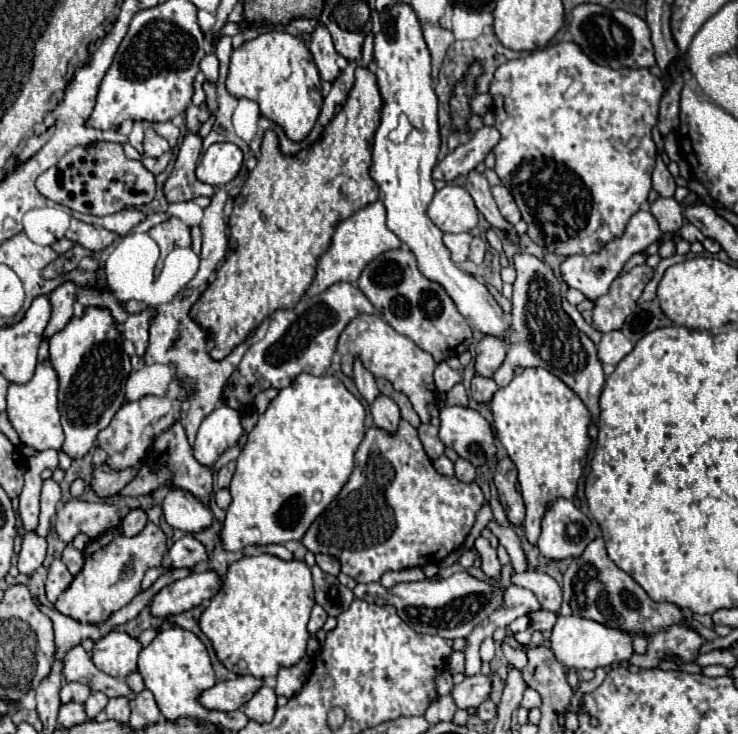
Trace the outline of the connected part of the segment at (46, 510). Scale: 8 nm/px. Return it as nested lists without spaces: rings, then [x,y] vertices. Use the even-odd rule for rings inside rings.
[[[53,478],[45,480],[43,482],[43,490],[41,490],[41,512],[39,512],[39,524],[35,528],[35,534],[39,534],[39,536],[47,536],[49,534],[51,518],[55,516],[59,500],[61,500],[59,484]]]

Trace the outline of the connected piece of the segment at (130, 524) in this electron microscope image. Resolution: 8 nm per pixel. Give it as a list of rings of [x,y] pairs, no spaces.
[[[131,508],[129,514],[127,514],[125,520],[123,520],[123,530],[125,530],[125,534],[133,536],[133,534],[139,534],[139,532],[145,528],[145,524],[147,524],[147,514],[145,514],[145,510],[141,510],[141,508]]]

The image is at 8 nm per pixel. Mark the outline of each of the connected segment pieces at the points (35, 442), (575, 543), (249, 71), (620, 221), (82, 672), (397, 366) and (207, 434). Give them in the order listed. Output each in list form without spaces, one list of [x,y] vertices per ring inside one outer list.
[[[49,360],[37,362],[35,374],[25,384],[9,384],[7,388],[7,414],[17,430],[21,442],[35,450],[59,450],[63,446],[63,428],[57,410],[57,372]]]
[[[557,498],[541,522],[541,536],[537,548],[547,560],[577,558],[589,542],[597,538],[595,524],[579,510],[573,500]]]
[[[269,30],[243,42],[231,52],[229,72],[227,90],[235,98],[253,98],[261,114],[283,126],[291,140],[301,142],[311,132],[323,104],[321,78],[311,50],[299,36],[285,30]]]
[[[559,42],[555,46],[535,50],[525,58],[509,60],[503,66],[499,66],[489,92],[493,94],[495,126],[501,132],[501,140],[493,148],[493,152],[497,156],[495,172],[501,178],[501,184],[513,194],[513,198],[521,210],[521,216],[529,226],[527,228],[529,238],[535,244],[543,246],[543,250],[559,254],[559,256],[573,256],[573,254],[589,256],[593,252],[599,252],[607,242],[623,236],[629,218],[637,210],[641,210],[641,206],[645,206],[647,196],[651,192],[651,172],[655,168],[655,156],[657,156],[657,148],[651,138],[651,128],[657,122],[659,102],[661,102],[661,94],[663,94],[663,82],[657,76],[653,76],[647,68],[611,70],[607,66],[597,66],[595,62],[585,58],[585,54],[581,54],[581,50],[577,50],[577,46],[573,46],[573,42]]]
[[[75,646],[71,648],[65,658],[61,660],[63,664],[63,678],[67,682],[81,682],[81,684],[89,684],[91,690],[101,690],[105,692],[109,698],[115,696],[127,696],[127,698],[135,698],[133,690],[125,684],[125,680],[121,678],[113,678],[101,670],[97,670],[89,658],[89,654],[83,650],[83,646]]]
[[[359,314],[353,318],[347,328],[341,332],[339,342],[337,342],[337,352],[341,354],[341,366],[347,376],[353,376],[353,358],[361,358],[363,366],[373,372],[373,376],[381,376],[393,384],[395,390],[401,390],[407,394],[407,398],[413,404],[413,410],[419,414],[421,422],[429,422],[429,412],[427,406],[435,402],[437,390],[433,384],[433,370],[435,370],[435,360],[431,358],[429,352],[421,350],[413,340],[407,336],[401,336],[395,332],[385,320],[373,314]]]
[[[219,404],[209,416],[203,418],[197,440],[193,446],[193,454],[199,464],[211,466],[215,460],[231,446],[239,442],[243,434],[241,416],[237,410],[227,404]]]

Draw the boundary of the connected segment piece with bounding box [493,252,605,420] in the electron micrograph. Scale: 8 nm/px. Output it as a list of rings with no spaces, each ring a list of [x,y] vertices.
[[[519,252],[513,256],[513,266],[517,278],[513,282],[511,296],[511,346],[507,358],[493,374],[497,386],[507,386],[511,382],[511,374],[515,366],[543,366],[551,374],[559,376],[589,408],[593,420],[599,416],[599,396],[603,390],[603,368],[597,358],[597,346],[589,340],[585,332],[581,332],[573,320],[561,308],[561,282],[553,274],[553,270],[539,258]]]

